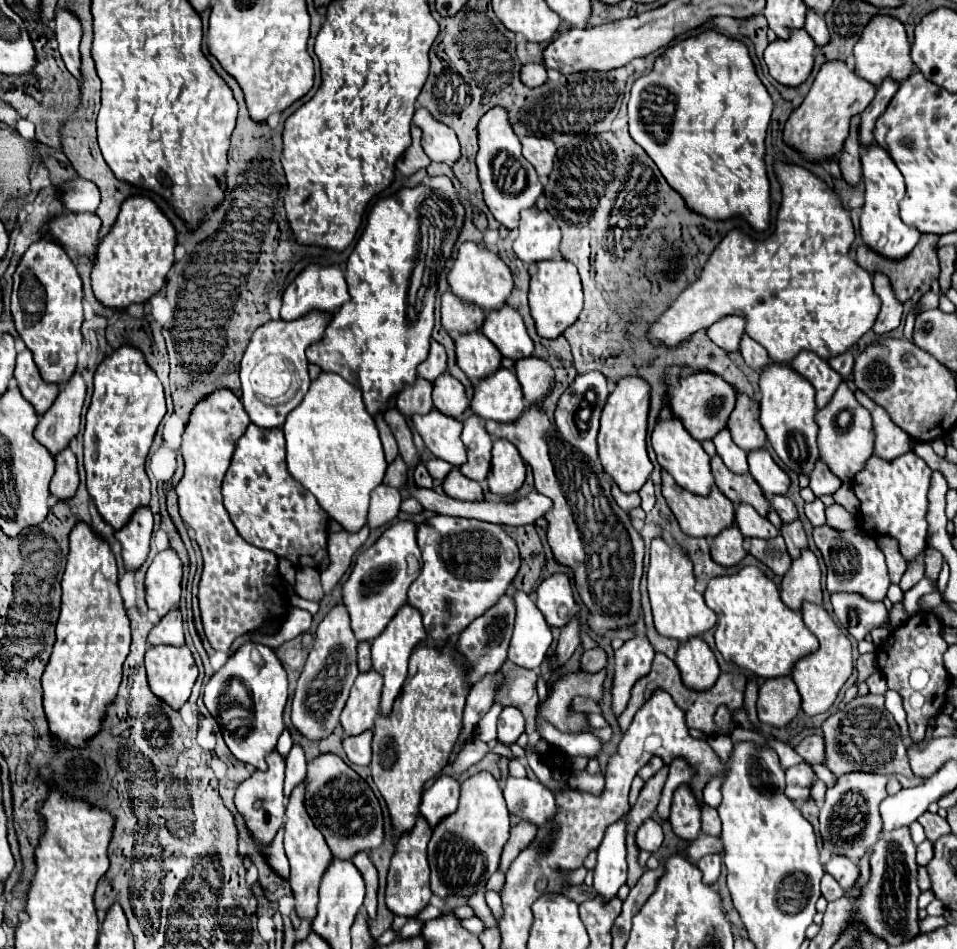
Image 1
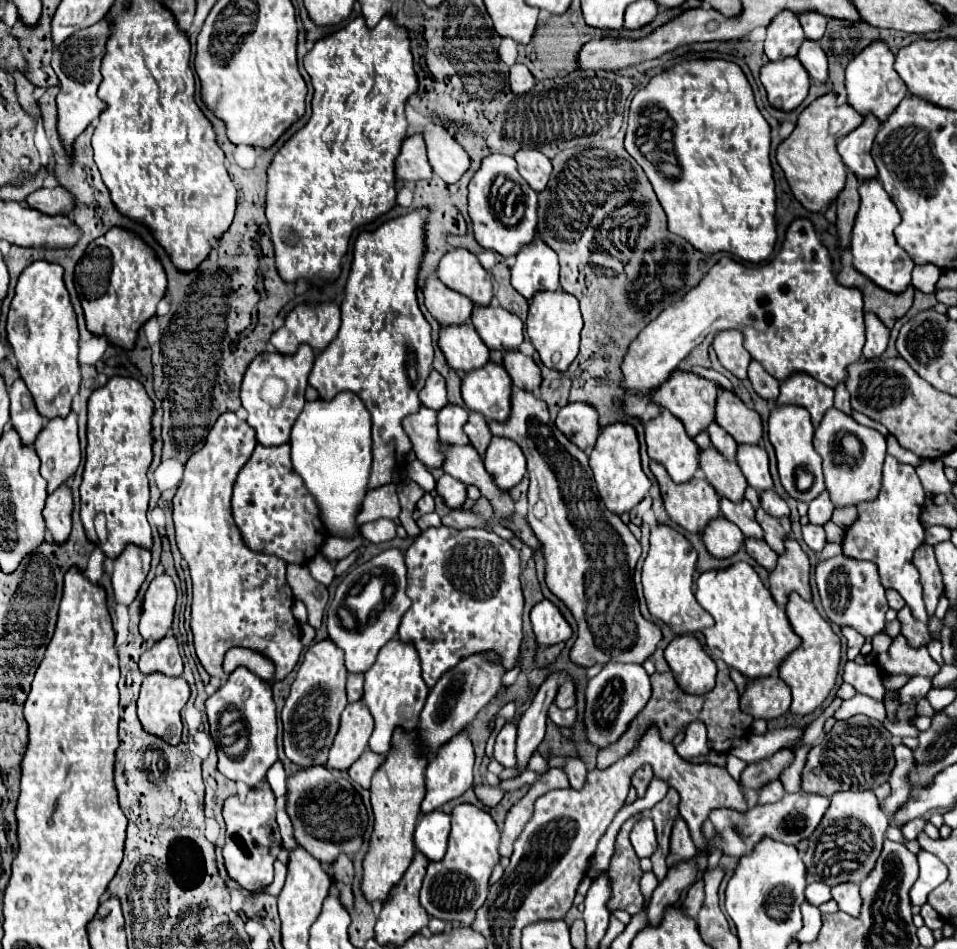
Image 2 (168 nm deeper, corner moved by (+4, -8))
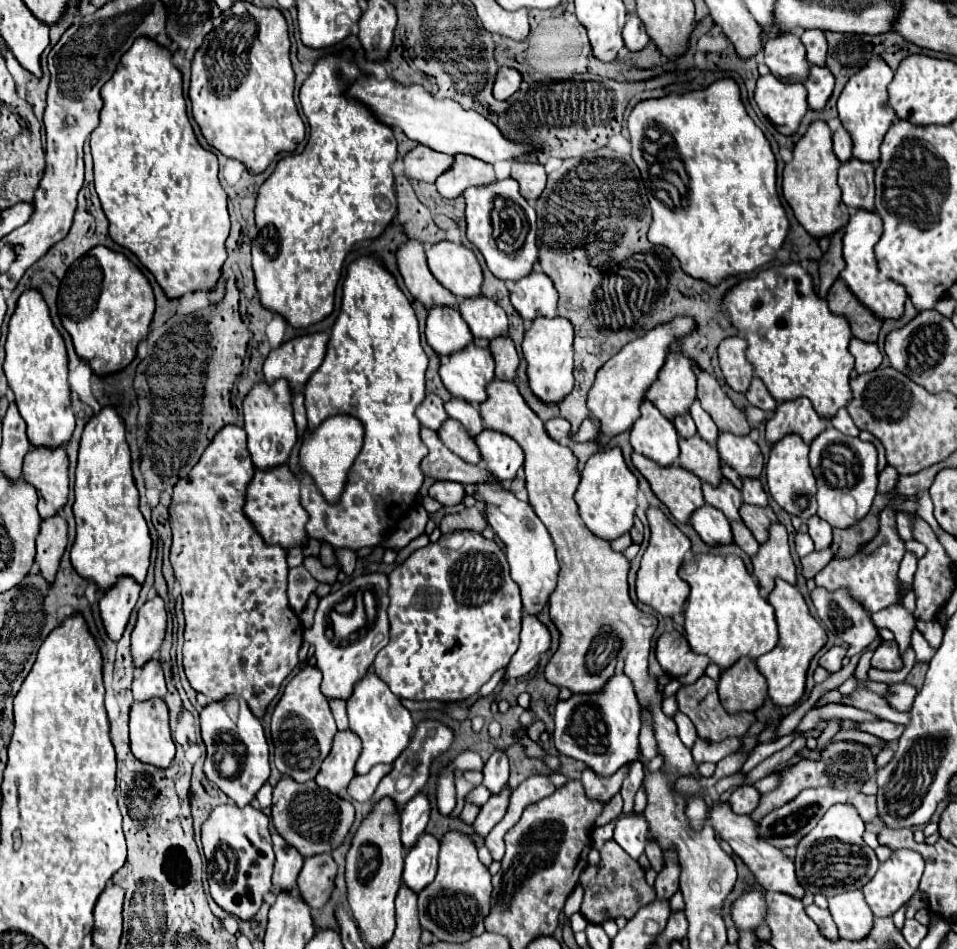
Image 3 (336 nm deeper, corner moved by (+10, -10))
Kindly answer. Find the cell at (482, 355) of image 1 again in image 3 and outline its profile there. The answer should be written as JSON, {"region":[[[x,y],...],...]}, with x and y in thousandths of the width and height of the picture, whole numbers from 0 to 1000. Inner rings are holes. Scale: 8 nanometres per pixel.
{"region":[[[455,321],[448,326],[444,355],[459,376],[469,376],[494,359],[494,353],[482,330],[467,321]]]}

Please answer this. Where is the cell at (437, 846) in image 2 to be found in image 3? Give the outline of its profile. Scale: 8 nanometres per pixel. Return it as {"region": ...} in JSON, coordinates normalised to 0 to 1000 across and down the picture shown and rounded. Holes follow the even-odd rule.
{"region":[[[442,878],[442,882],[438,882],[436,890],[432,893],[432,897],[423,901],[421,930],[432,941],[440,941],[440,937],[444,937],[444,933],[448,933],[455,926],[457,903],[459,903],[457,884],[448,878]]]}

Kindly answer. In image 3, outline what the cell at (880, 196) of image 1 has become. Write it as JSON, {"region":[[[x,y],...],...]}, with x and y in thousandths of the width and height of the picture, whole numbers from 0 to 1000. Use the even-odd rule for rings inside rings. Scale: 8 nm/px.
{"region":[[[898,220],[889,227],[887,237],[883,239],[883,248],[881,248],[881,273],[885,279],[879,286],[879,294],[887,302],[887,307],[900,317],[900,321],[904,321],[914,334],[918,334],[923,338],[925,336],[941,336],[946,330],[946,317],[948,317],[946,305],[931,296],[914,298],[918,283],[916,283],[916,273],[914,273],[912,260],[921,252],[921,246],[923,246],[923,233],[916,224]]]}

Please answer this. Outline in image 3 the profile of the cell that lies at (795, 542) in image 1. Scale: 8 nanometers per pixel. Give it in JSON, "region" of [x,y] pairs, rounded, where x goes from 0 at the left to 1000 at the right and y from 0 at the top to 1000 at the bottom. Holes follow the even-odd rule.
{"region":[[[776,532],[772,536],[772,543],[776,547],[776,551],[783,555],[783,560],[787,562],[787,566],[793,570],[793,572],[799,572],[801,570],[801,557],[804,553],[812,551],[812,545],[810,541],[806,538],[806,534],[789,534],[789,532]]]}

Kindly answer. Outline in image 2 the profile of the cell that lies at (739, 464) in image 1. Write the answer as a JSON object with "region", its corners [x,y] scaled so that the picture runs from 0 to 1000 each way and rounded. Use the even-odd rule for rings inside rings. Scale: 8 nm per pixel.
{"region":[[[743,446],[739,454],[741,454],[741,460],[743,460],[745,471],[747,471],[753,479],[758,479],[758,484],[768,486],[768,475],[770,475],[768,463],[766,463],[758,452],[753,452],[749,446]]]}

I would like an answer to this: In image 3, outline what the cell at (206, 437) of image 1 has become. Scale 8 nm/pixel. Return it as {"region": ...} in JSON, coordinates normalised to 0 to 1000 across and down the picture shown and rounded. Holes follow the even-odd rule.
{"region":[[[237,448],[233,450],[227,460],[220,465],[220,469],[214,473],[214,477],[210,479],[208,488],[200,494],[197,503],[187,505],[185,511],[181,513],[181,528],[177,534],[177,549],[179,549],[179,557],[181,557],[181,574],[179,574],[179,597],[183,604],[185,614],[189,616],[189,629],[191,629],[191,648],[193,648],[193,678],[191,678],[191,705],[195,711],[197,722],[206,728],[212,730],[218,739],[233,739],[237,732],[246,732],[258,739],[262,751],[266,756],[275,756],[281,741],[287,737],[287,732],[292,730],[294,718],[310,703],[312,694],[312,682],[317,678],[317,659],[315,652],[308,648],[308,644],[302,640],[300,633],[300,581],[294,579],[292,574],[277,574],[277,570],[273,570],[273,562],[269,562],[269,557],[264,557],[264,553],[260,553],[260,547],[256,545],[256,541],[252,541],[252,532],[256,532],[256,513],[260,511],[260,507],[264,505],[266,492],[260,486],[260,475],[258,475],[258,465],[256,465],[256,454],[252,450],[246,448]]]}

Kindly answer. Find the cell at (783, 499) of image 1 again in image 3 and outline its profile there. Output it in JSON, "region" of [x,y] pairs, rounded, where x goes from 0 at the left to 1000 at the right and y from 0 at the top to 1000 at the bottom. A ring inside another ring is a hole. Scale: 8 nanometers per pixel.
{"region":[[[776,505],[776,513],[774,513],[774,524],[776,530],[785,530],[785,532],[793,532],[799,534],[801,532],[801,519],[797,517],[793,505]]]}

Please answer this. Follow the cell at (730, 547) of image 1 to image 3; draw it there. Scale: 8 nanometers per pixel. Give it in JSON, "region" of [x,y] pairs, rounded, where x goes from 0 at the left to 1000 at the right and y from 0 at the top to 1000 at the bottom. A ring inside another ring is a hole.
{"region":[[[743,532],[730,534],[722,543],[720,551],[739,574],[762,574],[766,570],[762,547]]]}

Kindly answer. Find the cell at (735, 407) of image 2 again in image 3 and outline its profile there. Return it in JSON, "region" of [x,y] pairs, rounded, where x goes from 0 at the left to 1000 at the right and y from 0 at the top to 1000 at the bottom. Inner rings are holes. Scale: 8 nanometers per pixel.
{"region":[[[737,391],[728,393],[728,420],[743,437],[751,454],[764,454],[768,458],[781,458],[785,454],[778,435],[766,427],[749,399]]]}

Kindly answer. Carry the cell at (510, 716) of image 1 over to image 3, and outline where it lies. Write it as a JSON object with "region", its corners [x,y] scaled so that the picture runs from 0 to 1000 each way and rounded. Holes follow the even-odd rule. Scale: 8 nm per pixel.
{"region":[[[517,791],[505,808],[505,827],[515,838],[515,836],[524,836],[524,831],[530,827],[530,821],[532,821],[530,796],[526,791]]]}

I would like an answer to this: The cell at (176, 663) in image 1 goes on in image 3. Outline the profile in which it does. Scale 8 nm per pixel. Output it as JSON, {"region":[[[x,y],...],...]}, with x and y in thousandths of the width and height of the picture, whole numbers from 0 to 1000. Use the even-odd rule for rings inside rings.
{"region":[[[156,737],[137,745],[137,791],[143,802],[175,810],[183,798],[183,783],[177,770],[172,739]]]}

